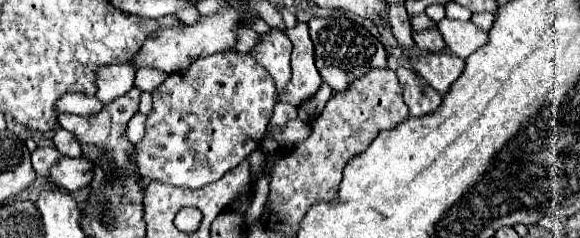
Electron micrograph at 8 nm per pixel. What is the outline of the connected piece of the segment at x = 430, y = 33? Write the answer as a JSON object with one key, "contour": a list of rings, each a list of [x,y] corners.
{"contour":[[[422,30],[422,32],[414,32],[414,42],[420,50],[424,52],[440,52],[446,48],[442,36],[436,30]]]}

